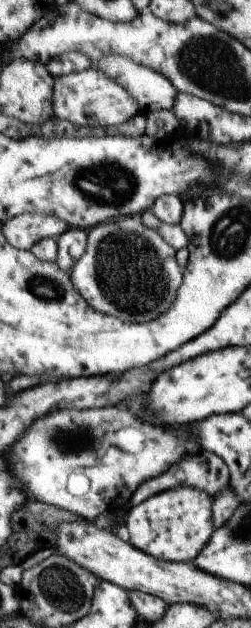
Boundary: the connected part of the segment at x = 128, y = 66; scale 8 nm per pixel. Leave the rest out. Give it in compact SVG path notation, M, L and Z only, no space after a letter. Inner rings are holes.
M104 55L95 66L120 83L136 99L143 115L171 110L179 94L173 82L162 73L144 67L126 55Z

